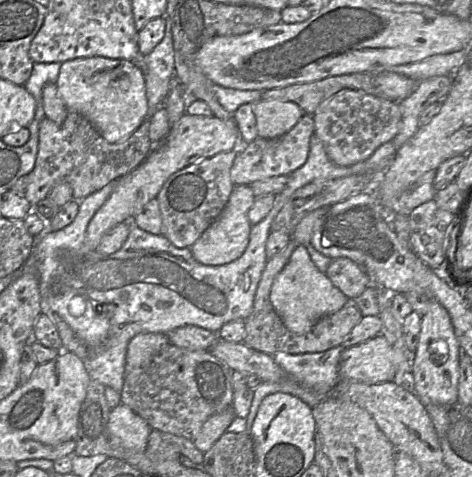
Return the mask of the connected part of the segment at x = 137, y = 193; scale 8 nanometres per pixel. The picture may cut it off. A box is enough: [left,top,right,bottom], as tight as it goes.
[85,114,240,250]

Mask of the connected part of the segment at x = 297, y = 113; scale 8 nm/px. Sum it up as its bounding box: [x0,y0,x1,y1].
[254,99,305,139]

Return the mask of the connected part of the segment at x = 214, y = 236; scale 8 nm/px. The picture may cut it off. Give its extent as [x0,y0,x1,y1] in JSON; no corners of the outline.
[190,185,256,265]

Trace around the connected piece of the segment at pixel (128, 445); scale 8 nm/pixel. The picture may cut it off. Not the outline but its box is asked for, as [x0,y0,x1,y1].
[108,403,151,452]

